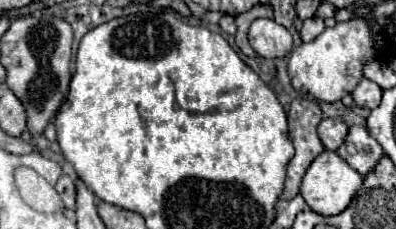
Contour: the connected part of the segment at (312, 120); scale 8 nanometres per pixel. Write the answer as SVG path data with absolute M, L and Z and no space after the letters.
M299 96L291 104L287 120L289 120L289 134L295 146L295 158L287 166L283 198L293 198L299 192L301 178L305 176L307 168L325 150L317 136L317 126L321 122L319 104L307 96Z

